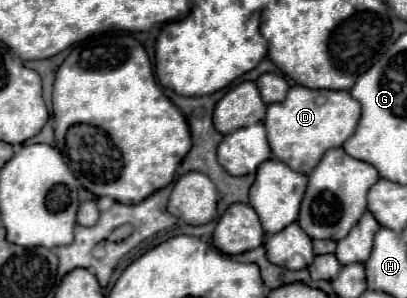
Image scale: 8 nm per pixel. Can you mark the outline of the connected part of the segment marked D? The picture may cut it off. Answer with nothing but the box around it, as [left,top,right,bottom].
[264,85,360,175]

